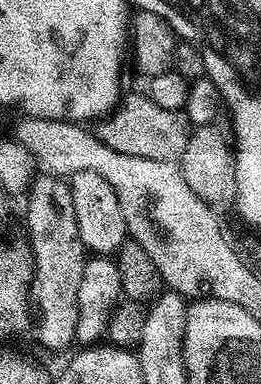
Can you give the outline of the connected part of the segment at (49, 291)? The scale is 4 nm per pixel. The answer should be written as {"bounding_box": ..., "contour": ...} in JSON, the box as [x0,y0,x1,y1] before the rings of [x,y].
{"bounding_box":[26,175,88,351],"contour":[[[47,175],[37,178],[26,201],[26,225],[32,262],[30,300],[35,316],[36,313],[38,315],[36,333],[46,348],[62,351],[77,340],[80,282],[88,253],[80,239],[71,189],[63,178]]]}

